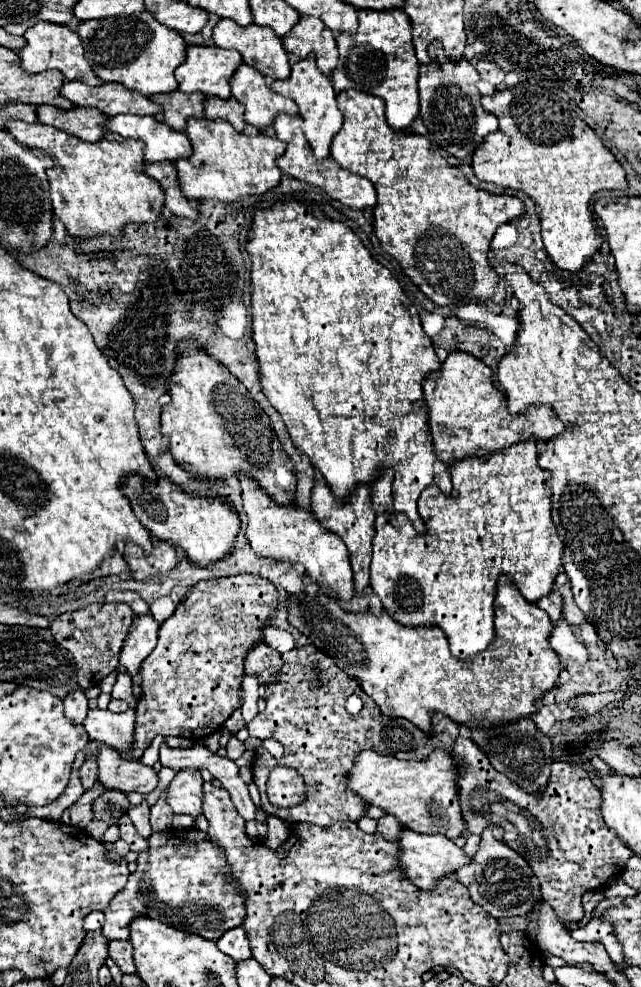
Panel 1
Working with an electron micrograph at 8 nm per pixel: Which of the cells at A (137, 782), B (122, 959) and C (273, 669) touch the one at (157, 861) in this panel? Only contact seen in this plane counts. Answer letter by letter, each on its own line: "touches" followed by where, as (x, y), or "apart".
A: apart
B: touches (118, 939)
C: apart

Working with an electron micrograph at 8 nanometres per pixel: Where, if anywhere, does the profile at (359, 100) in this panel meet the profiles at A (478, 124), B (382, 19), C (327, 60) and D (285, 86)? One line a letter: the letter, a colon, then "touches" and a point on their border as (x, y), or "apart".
A: touches (433, 144)
B: touches (383, 106)
C: apart
D: touches (342, 123)

